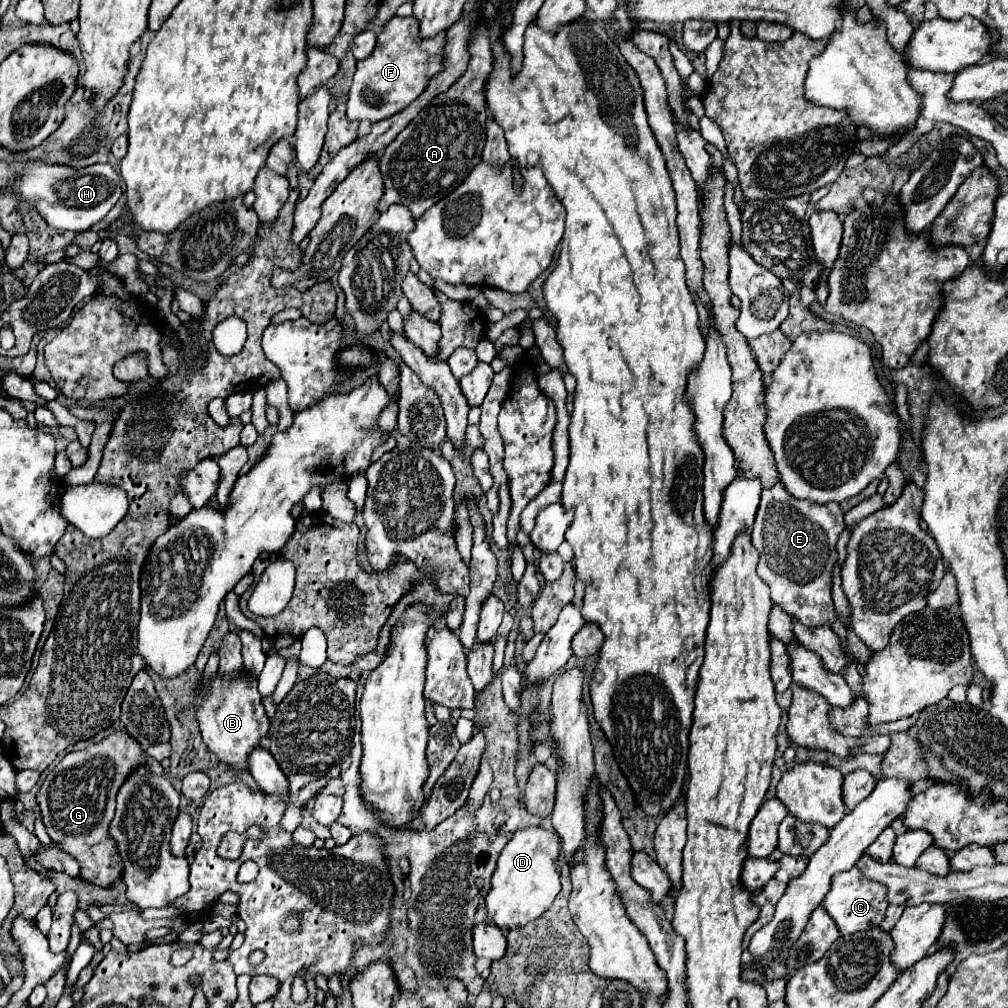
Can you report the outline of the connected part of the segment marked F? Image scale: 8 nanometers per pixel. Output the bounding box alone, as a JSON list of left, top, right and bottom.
[348,16,446,122]

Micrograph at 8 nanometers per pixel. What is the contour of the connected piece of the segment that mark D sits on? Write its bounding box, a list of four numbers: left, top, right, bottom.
[486,828,560,930]

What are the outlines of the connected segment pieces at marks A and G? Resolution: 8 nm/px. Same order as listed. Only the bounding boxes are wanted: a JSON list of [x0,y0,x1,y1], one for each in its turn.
[[378,22,494,218],[36,730,146,888]]

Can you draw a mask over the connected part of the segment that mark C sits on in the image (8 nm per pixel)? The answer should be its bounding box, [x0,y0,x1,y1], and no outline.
[822,866,888,936]

